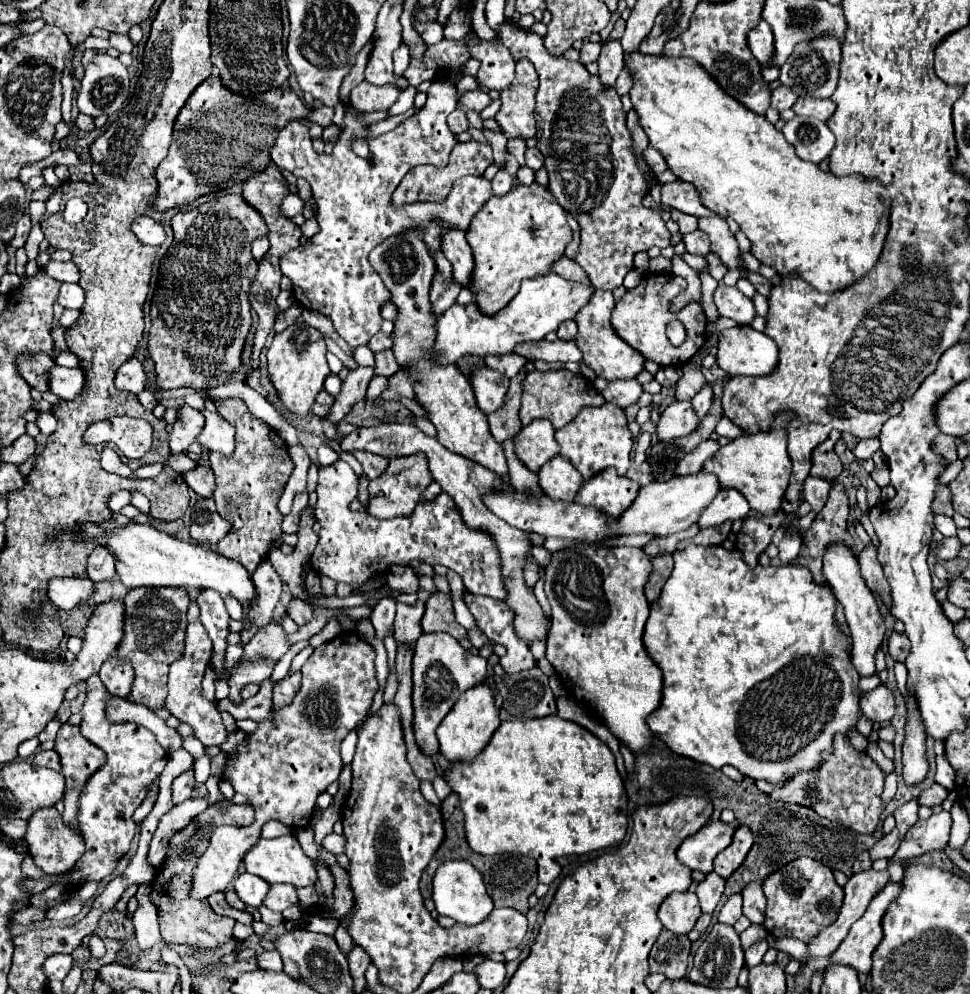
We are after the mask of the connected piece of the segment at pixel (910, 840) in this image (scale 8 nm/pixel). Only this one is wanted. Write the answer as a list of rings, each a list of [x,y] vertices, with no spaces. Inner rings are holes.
[[[941,811],[939,815],[931,815],[927,821],[917,821],[901,841],[893,861],[901,863],[911,857],[919,857],[933,849],[943,849],[949,841],[951,831],[951,815]]]

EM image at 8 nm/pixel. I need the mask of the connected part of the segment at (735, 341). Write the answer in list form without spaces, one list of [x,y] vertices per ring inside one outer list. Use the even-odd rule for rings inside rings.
[[[737,325],[719,333],[715,359],[717,365],[731,377],[767,375],[779,361],[779,349],[765,333]]]

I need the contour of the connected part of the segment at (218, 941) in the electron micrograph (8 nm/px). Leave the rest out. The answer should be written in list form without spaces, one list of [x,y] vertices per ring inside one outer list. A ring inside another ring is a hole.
[[[205,813],[199,815],[191,825],[187,825],[183,831],[179,831],[171,839],[169,855],[167,855],[163,867],[159,869],[159,873],[155,875],[151,899],[153,899],[153,905],[157,907],[159,925],[161,925],[161,933],[163,933],[165,943],[173,943],[173,945],[189,943],[197,949],[215,949],[215,947],[223,945],[225,941],[229,941],[233,937],[235,919],[217,915],[207,901],[199,901],[199,899],[193,899],[189,895],[189,891],[191,891],[191,873],[193,873],[193,857],[199,857],[199,853],[203,853],[205,841],[209,839],[209,835],[205,835],[199,841],[199,845],[193,849],[191,857],[183,857],[183,845],[187,843],[189,837],[193,837],[193,833],[197,833],[203,827],[213,827],[213,825],[205,823]]]

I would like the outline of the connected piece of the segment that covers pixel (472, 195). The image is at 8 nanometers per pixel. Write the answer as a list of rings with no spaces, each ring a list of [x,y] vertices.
[[[439,79],[433,81],[433,85],[427,91],[427,103],[421,107],[421,111],[417,111],[413,117],[405,119],[403,123],[399,123],[393,131],[379,135],[377,139],[369,141],[369,157],[357,157],[351,149],[351,139],[353,135],[361,137],[367,135],[369,125],[359,123],[357,121],[357,111],[355,109],[345,109],[345,131],[341,133],[341,139],[337,141],[335,149],[331,155],[317,155],[313,151],[311,145],[311,135],[309,129],[301,123],[301,121],[291,121],[291,125],[287,125],[287,129],[283,129],[283,133],[279,133],[277,137],[277,145],[271,149],[271,161],[277,167],[283,167],[285,171],[293,173],[295,177],[303,177],[309,185],[311,185],[311,193],[315,199],[315,219],[319,223],[319,233],[313,235],[311,239],[307,239],[305,245],[289,251],[287,255],[283,255],[279,259],[279,269],[285,277],[291,279],[293,283],[293,295],[297,299],[297,303],[305,309],[315,309],[319,313],[323,313],[325,317],[329,317],[333,321],[335,331],[349,343],[351,351],[359,345],[367,345],[369,339],[381,329],[381,305],[385,301],[389,301],[389,293],[381,281],[381,277],[373,271],[373,267],[369,265],[369,251],[379,245],[381,241],[385,241],[389,235],[395,235],[403,229],[415,229],[421,227],[423,229],[423,239],[429,247],[431,253],[441,251],[441,235],[451,229],[469,229],[469,223],[473,219],[473,215],[489,201],[491,197],[491,181],[487,181],[485,177],[463,177],[457,179],[455,185],[451,187],[449,195],[443,201],[417,201],[413,205],[403,205],[403,209],[395,207],[391,201],[391,195],[395,191],[395,187],[401,183],[401,179],[417,165],[435,165],[435,167],[445,167],[451,149],[457,145],[455,135],[451,133],[449,125],[447,125],[447,115],[455,109],[457,105],[457,97],[455,97],[455,85],[449,79]]]

